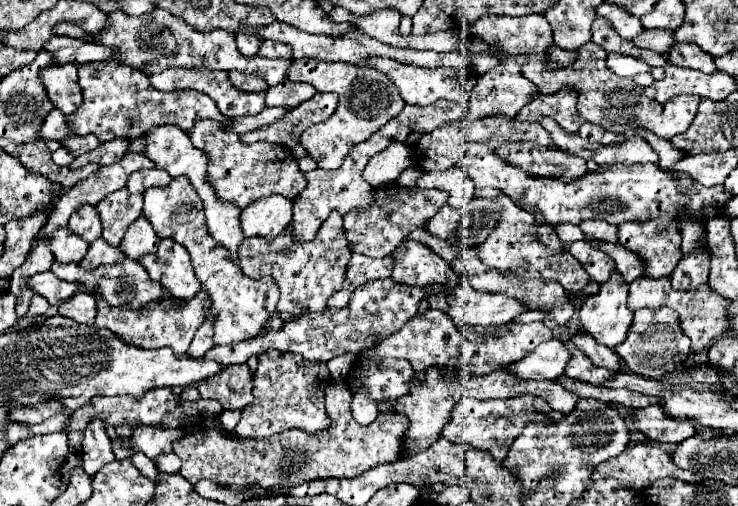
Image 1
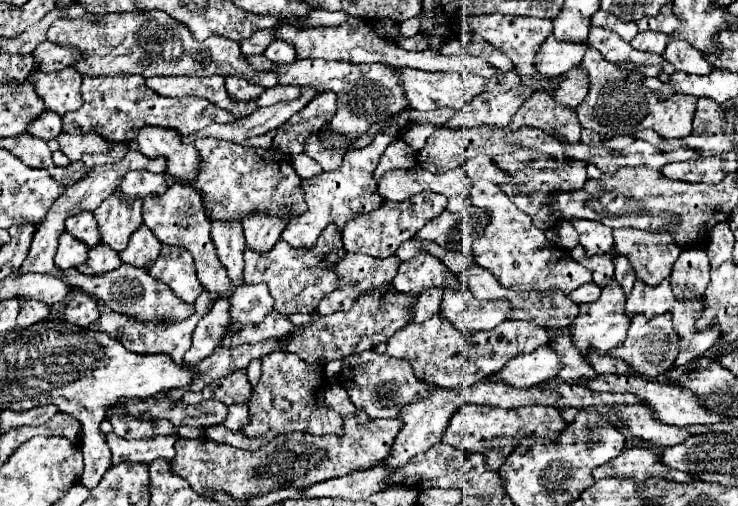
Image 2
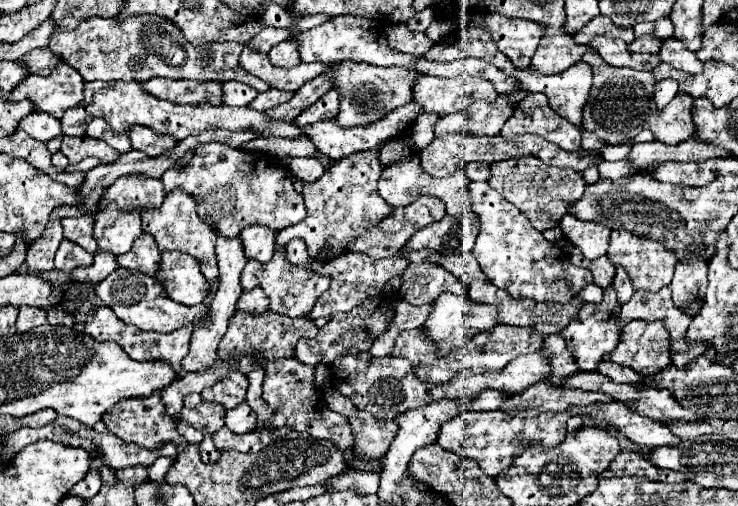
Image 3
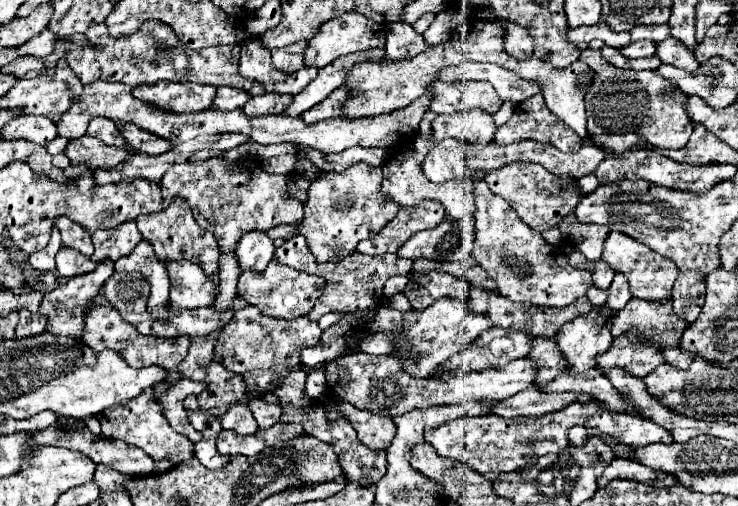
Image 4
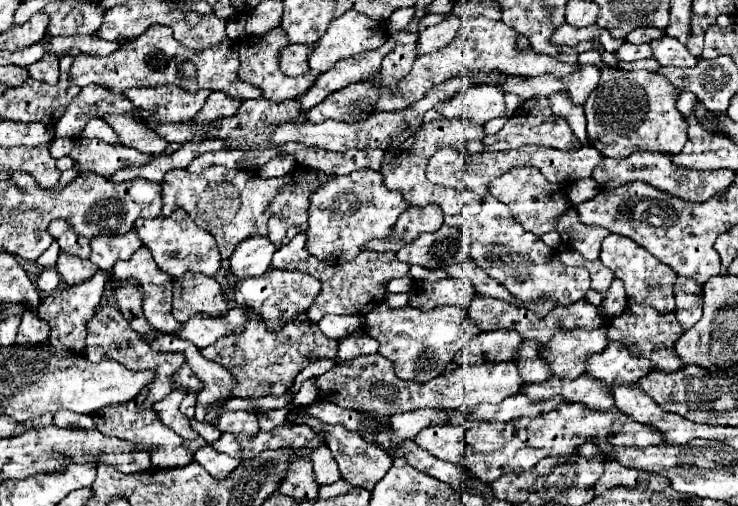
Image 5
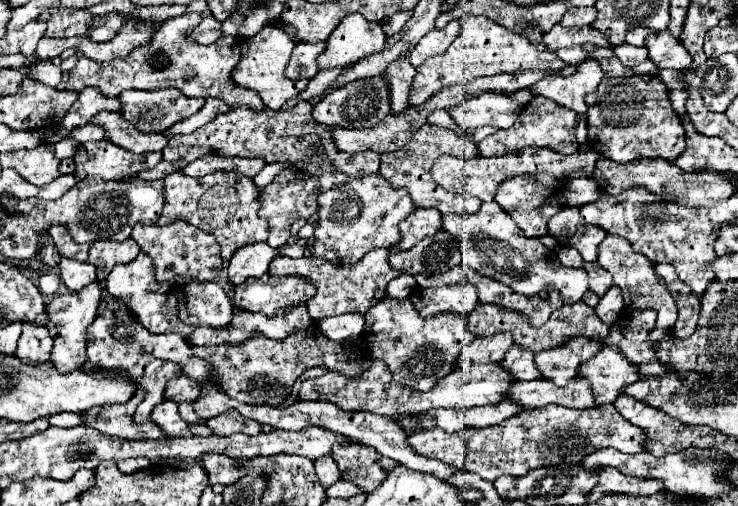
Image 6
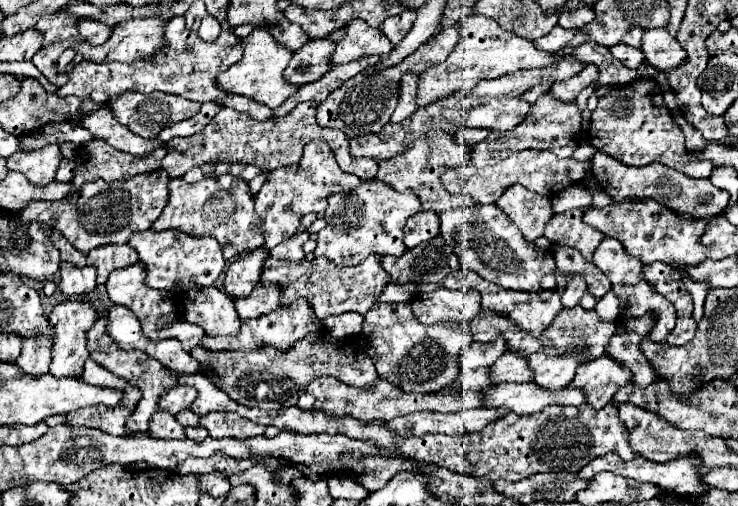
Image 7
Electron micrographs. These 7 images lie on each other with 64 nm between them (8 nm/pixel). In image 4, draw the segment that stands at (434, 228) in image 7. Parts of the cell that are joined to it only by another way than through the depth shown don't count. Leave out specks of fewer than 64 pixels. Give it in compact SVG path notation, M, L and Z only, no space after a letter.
M426 200L424 204L406 206L398 212L396 220L380 232L380 236L372 236L368 240L362 240L358 244L358 252L362 254L386 254L386 252L398 252L398 248L416 232L436 228L444 220L444 206L440 202Z

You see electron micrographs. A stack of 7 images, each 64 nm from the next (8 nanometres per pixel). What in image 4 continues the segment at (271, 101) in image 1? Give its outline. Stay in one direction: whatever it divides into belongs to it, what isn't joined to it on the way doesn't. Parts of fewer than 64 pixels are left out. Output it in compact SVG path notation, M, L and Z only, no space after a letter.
M262 94L252 100L248 100L242 108L242 112L248 118L254 116L264 116L264 114L282 114L292 102L292 96L272 96L272 94Z

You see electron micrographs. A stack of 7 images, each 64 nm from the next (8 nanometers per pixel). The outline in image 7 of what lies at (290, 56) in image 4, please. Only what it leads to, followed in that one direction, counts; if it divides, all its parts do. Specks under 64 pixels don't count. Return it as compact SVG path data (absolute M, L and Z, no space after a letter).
M312 40L300 52L296 52L284 70L284 80L302 86L320 80L328 70L332 70L332 52L336 44L332 40Z

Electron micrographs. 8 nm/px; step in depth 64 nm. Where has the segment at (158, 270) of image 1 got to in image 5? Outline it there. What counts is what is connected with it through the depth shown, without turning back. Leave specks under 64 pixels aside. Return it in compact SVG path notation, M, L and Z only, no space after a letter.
M182 276L174 280L174 308L172 314L178 322L186 322L190 316L206 314L210 318L226 316L226 296L220 284L208 276Z

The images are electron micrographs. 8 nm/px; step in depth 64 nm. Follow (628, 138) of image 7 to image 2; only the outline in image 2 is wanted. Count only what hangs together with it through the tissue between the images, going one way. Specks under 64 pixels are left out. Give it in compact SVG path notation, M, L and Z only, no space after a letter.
M588 48L584 60L580 62L582 68L588 68L590 74L590 90L584 98L584 104L578 108L578 120L582 128L594 130L600 136L620 136L620 134L636 134L642 128L652 128L658 136L672 140L684 138L692 132L692 116L696 110L696 98L688 94L674 94L670 100L660 102L642 82L642 74L638 72L624 72L614 64L604 62L600 52Z

